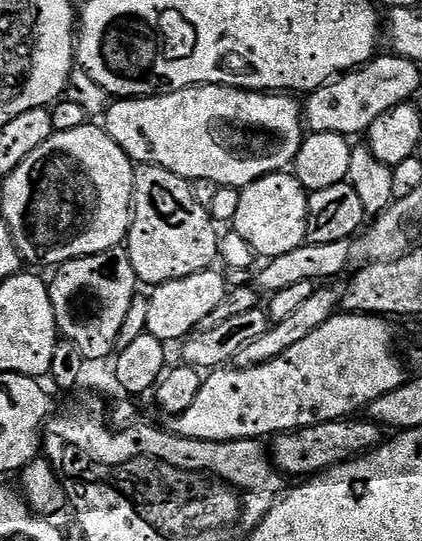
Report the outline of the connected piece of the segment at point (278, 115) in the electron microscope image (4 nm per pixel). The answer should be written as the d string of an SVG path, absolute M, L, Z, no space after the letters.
M191 85L188 89L173 89L158 97L126 97L111 103L113 105L102 120L103 128L133 162L157 165L189 183L209 181L212 187L241 190L260 177L287 170L295 162L306 136L301 102L284 91Z

